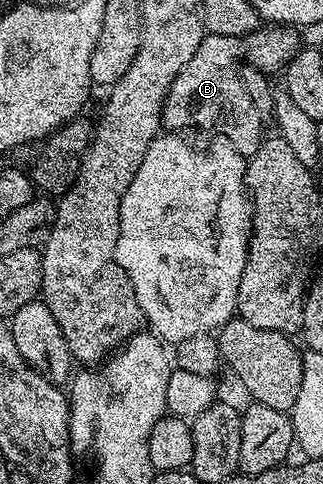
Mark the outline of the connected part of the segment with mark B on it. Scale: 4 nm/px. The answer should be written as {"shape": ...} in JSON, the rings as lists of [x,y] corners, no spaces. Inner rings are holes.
{"shape":[[[263,26],[250,36],[211,36],[203,35],[196,54],[192,54],[188,66],[176,74],[176,82],[166,95],[162,107],[162,123],[167,129],[182,130],[193,124],[211,124],[223,132],[225,139],[244,157],[251,157],[262,145],[264,139],[264,121],[256,114],[256,106],[252,106],[252,98],[248,98],[248,90],[244,90],[244,82],[240,75],[242,59],[251,68],[260,68],[267,74],[285,69],[300,47],[300,41],[293,27]]]}

